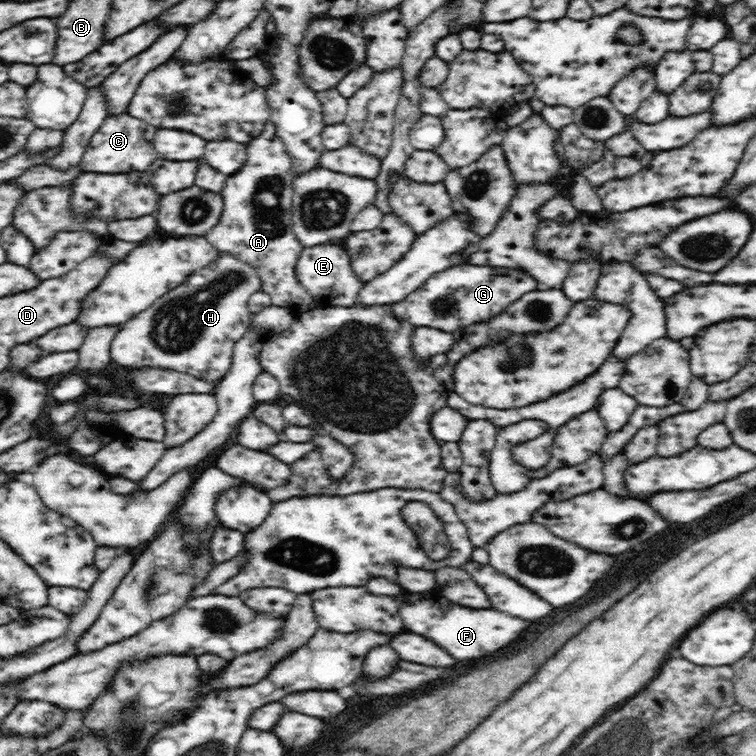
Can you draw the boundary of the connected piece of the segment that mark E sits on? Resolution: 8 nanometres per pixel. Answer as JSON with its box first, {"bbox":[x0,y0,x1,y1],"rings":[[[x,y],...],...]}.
{"bbox":[295,242,364,307],"rings":[[[328,242],[313,247],[304,247],[298,257],[295,273],[305,291],[318,302],[318,306],[351,307],[355,305],[358,291],[363,287],[364,281],[354,274],[350,264],[350,257],[342,243]]]}

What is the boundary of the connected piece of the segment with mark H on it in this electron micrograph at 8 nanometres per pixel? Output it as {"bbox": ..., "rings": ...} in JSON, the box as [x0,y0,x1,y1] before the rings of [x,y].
{"bbox":[112,252,262,384],"rings":[[[222,252],[220,258],[192,272],[178,288],[170,289],[150,308],[130,318],[112,342],[112,362],[126,368],[170,368],[216,384],[230,370],[235,345],[251,324],[247,303],[258,290],[262,290],[262,279],[256,268]]]}

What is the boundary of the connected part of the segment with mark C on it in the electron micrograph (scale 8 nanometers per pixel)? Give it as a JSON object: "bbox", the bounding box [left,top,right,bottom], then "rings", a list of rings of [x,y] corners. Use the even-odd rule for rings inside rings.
{"bbox":[79,114,158,174],"rings":[[[114,114],[102,122],[102,126],[93,133],[90,143],[85,148],[82,160],[79,162],[82,172],[97,172],[100,174],[118,174],[148,170],[150,164],[158,158],[154,152],[152,140],[156,134],[155,126],[146,124],[143,120],[124,114]]]}

